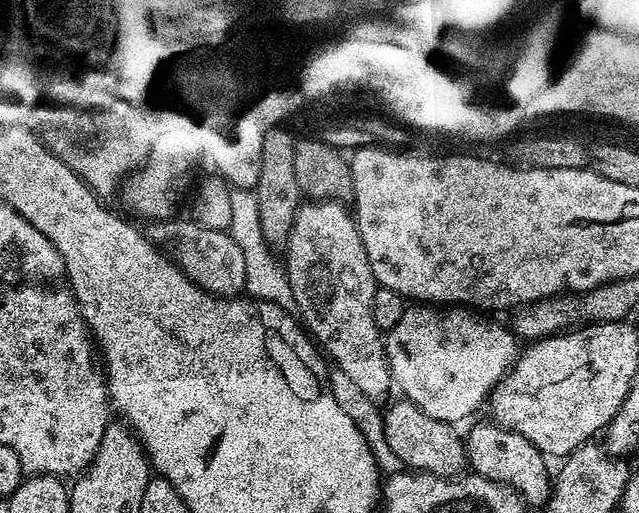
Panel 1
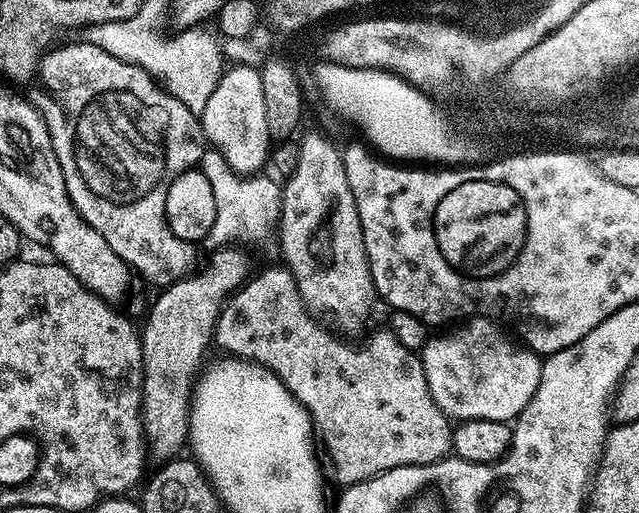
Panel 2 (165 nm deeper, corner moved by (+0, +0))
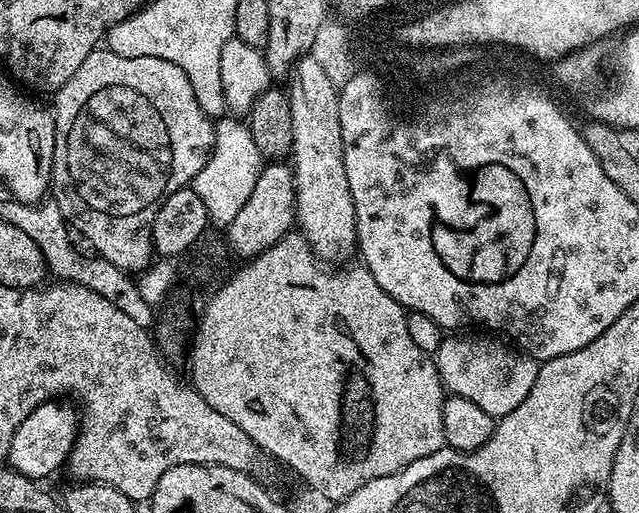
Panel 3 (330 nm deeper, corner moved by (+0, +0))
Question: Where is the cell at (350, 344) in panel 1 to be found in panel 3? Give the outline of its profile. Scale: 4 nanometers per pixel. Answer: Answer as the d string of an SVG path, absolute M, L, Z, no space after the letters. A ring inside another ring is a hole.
M309 54L296 61L290 73L290 85L287 89L288 101L292 107L294 122L294 142L290 153L290 167L296 174L296 224L304 241L310 245L317 260L328 266L340 266L348 255L357 251L356 211L350 194L350 182L346 182L344 165L344 147L342 146L342 122L338 118L340 93L338 85L330 81L329 75L318 66L318 62Z

